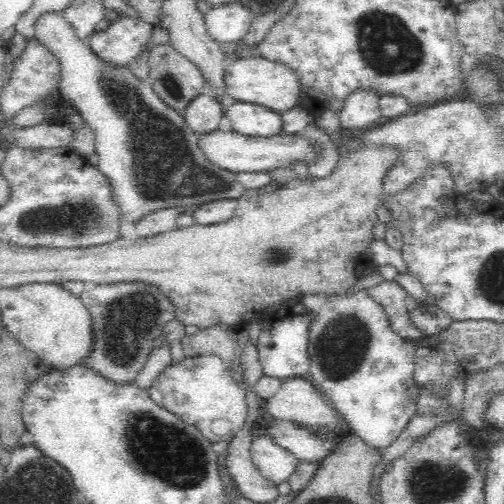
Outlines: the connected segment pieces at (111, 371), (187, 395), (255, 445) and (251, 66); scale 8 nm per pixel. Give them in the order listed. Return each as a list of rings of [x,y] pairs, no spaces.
[[[141,278],[88,285],[78,297],[91,312],[96,331],[94,350],[82,364],[97,369],[116,384],[136,378],[152,350],[154,336],[163,332],[165,324],[178,315],[174,301],[164,288]]]
[[[219,356],[186,357],[179,364],[166,367],[149,388],[156,404],[193,424],[212,442],[230,438],[240,430],[247,417],[249,395],[236,377],[230,375],[228,364]]]
[[[268,435],[258,436],[250,442],[250,460],[261,476],[276,484],[287,481],[298,464],[294,455],[274,444]]]
[[[238,56],[224,68],[223,94],[231,96],[239,103],[260,104],[272,108],[276,112],[288,110],[298,106],[299,96],[298,77],[291,68],[274,60],[259,56]]]

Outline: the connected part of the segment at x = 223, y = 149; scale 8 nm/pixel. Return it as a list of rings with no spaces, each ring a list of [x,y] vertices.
[[[216,129],[214,132],[197,135],[196,145],[206,157],[206,162],[228,172],[234,172],[234,174],[288,167],[291,166],[292,160],[304,161],[312,154],[310,145],[302,137],[290,137],[284,134],[271,137],[246,136],[233,130]]]

